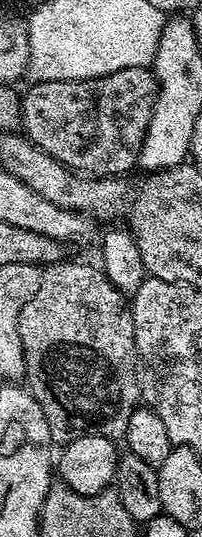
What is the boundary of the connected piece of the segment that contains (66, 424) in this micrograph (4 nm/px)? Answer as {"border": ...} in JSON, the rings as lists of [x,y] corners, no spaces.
{"border":[[[61,259],[55,265],[47,266],[41,272],[38,291],[30,295],[26,307],[18,315],[18,335],[24,352],[24,377],[27,388],[32,390],[34,399],[38,399],[38,407],[42,407],[42,415],[46,415],[46,423],[50,423],[50,435],[53,442],[67,443],[85,437],[86,435],[98,435],[99,437],[123,438],[126,431],[126,423],[130,423],[130,415],[138,407],[140,401],[140,384],[136,378],[136,340],[134,339],[134,319],[130,308],[130,301],[121,293],[104,274],[102,268],[95,265],[87,265],[84,261],[68,261]]]}

